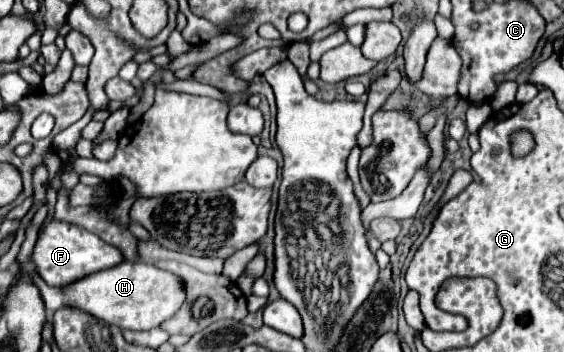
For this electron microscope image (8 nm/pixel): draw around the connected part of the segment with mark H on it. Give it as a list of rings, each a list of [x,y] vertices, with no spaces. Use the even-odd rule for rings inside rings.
[[[124,260],[114,268],[90,274],[76,284],[66,286],[66,290],[48,286],[36,272],[30,272],[30,276],[50,310],[58,310],[60,306],[80,306],[80,310],[88,310],[92,316],[120,326],[122,330],[152,330],[164,320],[170,320],[186,300],[184,282],[176,274],[144,264],[142,260]]]

